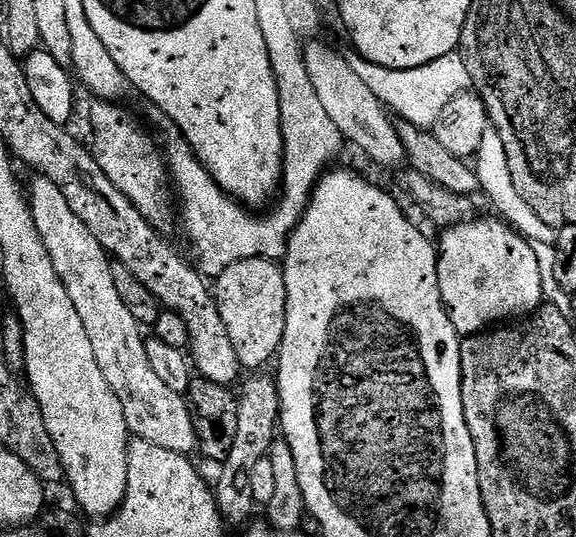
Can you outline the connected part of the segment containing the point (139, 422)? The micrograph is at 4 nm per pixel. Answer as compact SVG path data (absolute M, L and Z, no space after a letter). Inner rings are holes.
M40 175L32 178L33 186L27 189L29 208L33 211L35 227L43 239L43 243L49 252L51 263L59 275L59 279L65 284L67 295L71 297L71 303L75 305L75 311L79 313L79 319L83 321L83 327L87 331L87 339L91 339L91 347L95 351L95 359L99 362L99 371L103 371L103 379L111 383L111 391L123 403L123 415L127 419L127 427L133 437L147 439L147 443L155 443L155 447L167 447L167 451L192 454L198 448L197 432L193 426L193 414L189 412L186 398L180 393L171 391L155 371L151 371L151 363L147 363L147 351L145 350L146 338L141 337L142 326L123 307L123 299L119 299L119 291L115 291L115 279L111 275L111 258L105 248L83 227L83 219L67 207L67 199L63 199L63 193L51 179Z

